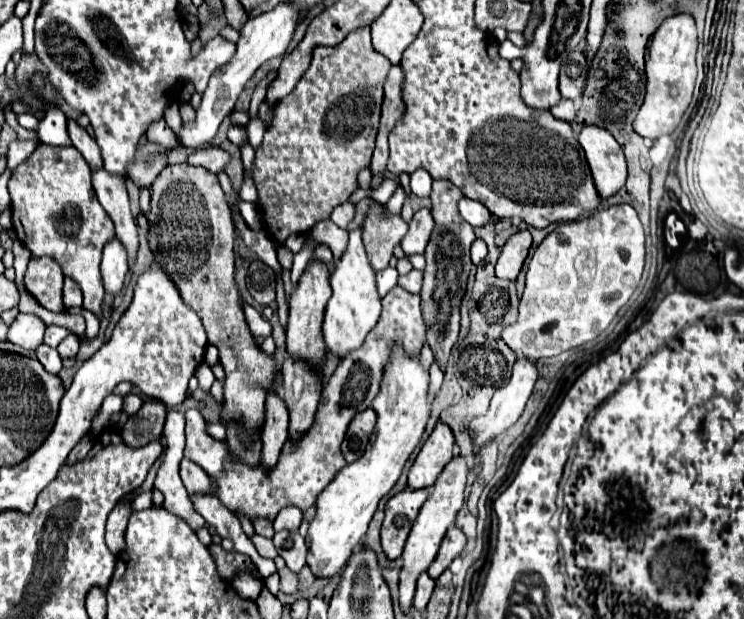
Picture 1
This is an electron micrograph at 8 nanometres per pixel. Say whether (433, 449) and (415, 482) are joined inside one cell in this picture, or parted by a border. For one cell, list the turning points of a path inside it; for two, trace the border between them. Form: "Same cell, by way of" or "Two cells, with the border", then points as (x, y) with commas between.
Same cell, by way of (427, 469)

